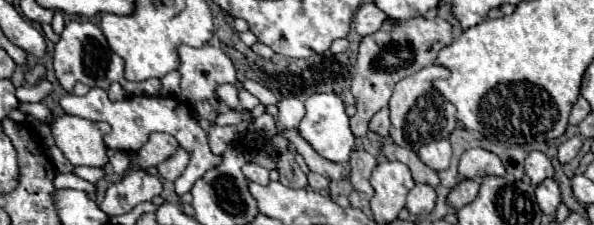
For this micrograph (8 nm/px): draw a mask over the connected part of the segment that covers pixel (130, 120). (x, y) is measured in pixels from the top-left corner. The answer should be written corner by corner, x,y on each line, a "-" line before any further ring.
90,88
88,94
84,96
76,96
76,94
66,94
60,98
60,106
64,108
66,114
72,116
80,116
86,120
96,120
96,122
108,122
112,126
110,134
104,136
104,144
112,150
122,150
122,152
134,152
138,150
138,146
142,146
142,142
146,142
146,138
152,132
166,132
172,134
178,144
184,150
190,150
192,158
188,168
176,178
174,186
176,186
176,194
180,198
180,194
190,192
190,188
194,186
194,182
198,178
202,178
202,174
214,166
218,166
218,162
222,160
222,156
214,156
208,148
208,136
206,132
192,120
190,116
190,106
180,102
178,98
162,98
162,96
128,96
120,102
112,102
106,96
106,90
102,88

